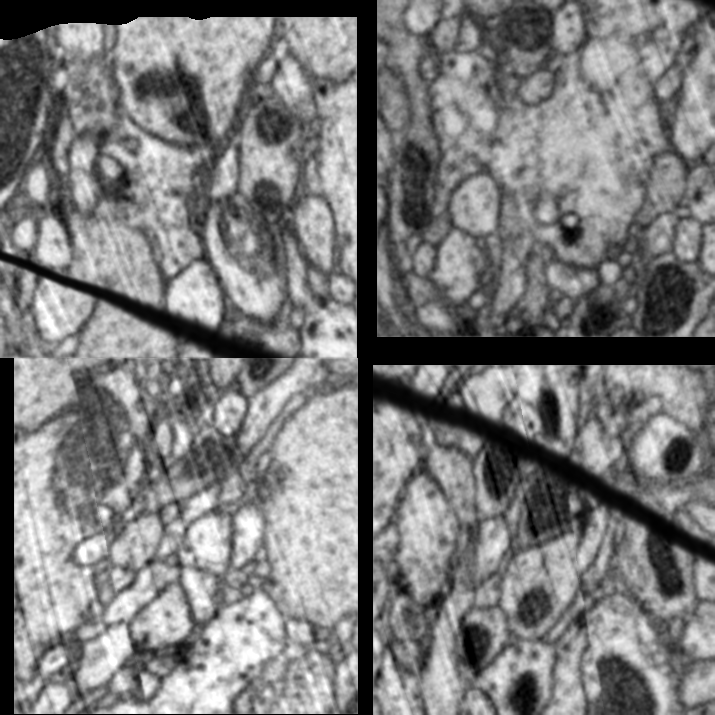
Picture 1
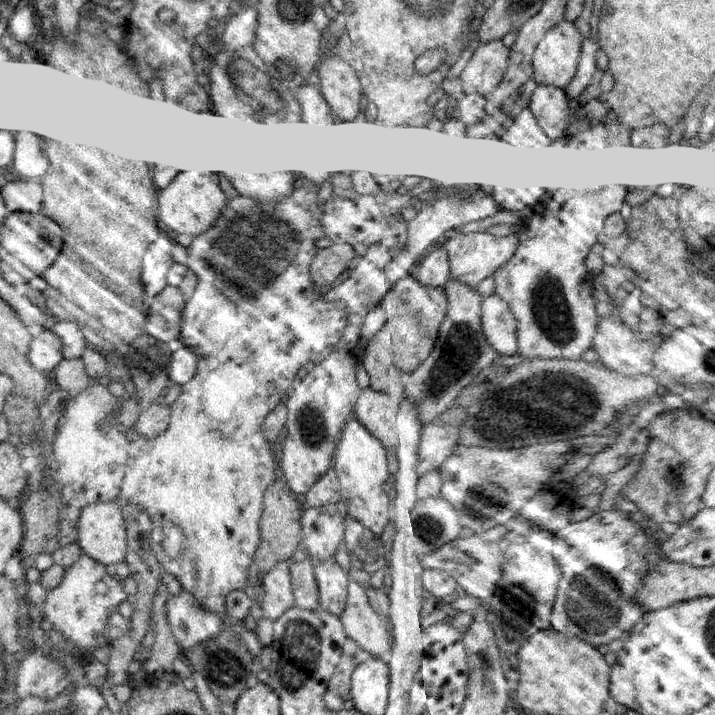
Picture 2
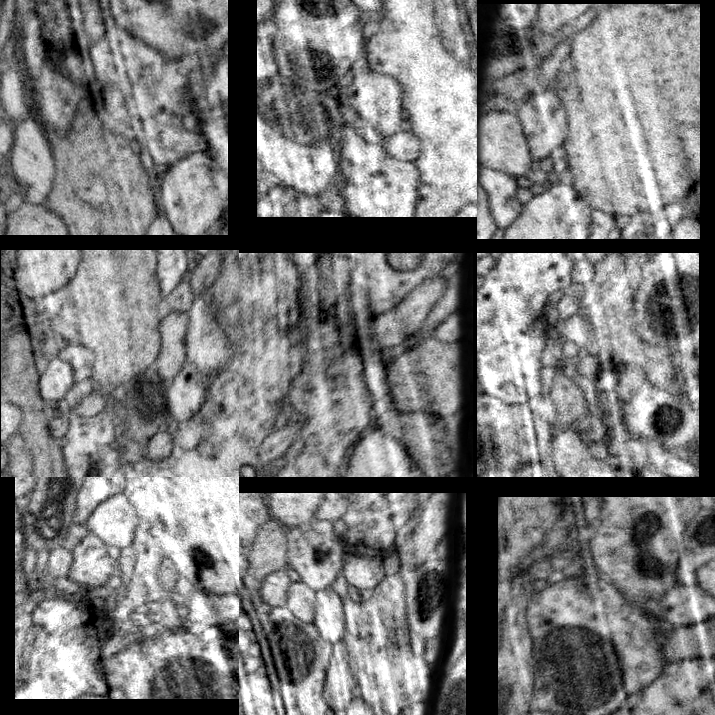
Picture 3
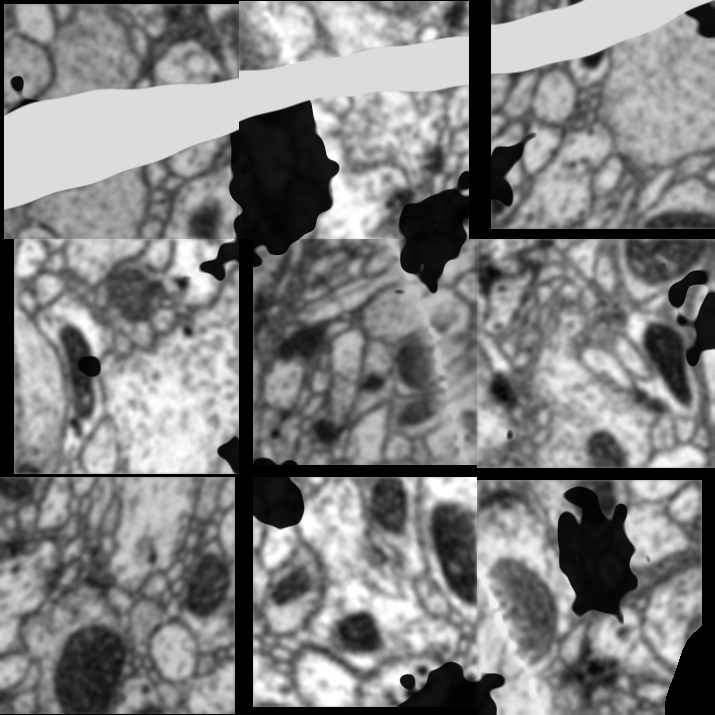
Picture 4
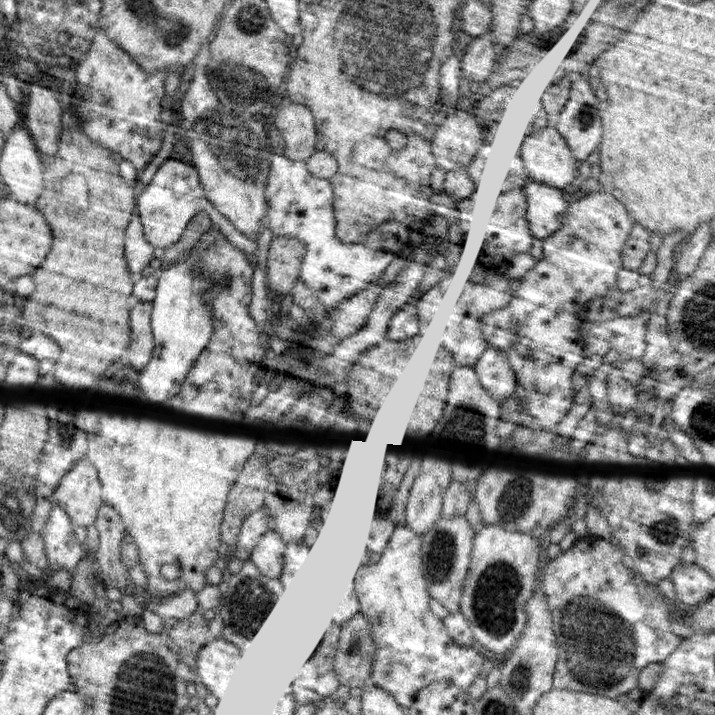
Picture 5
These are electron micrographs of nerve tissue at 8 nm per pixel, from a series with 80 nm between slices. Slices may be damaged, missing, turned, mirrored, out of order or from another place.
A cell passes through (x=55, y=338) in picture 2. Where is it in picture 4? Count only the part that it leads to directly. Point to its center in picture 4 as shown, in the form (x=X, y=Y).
(x=30, y=255)

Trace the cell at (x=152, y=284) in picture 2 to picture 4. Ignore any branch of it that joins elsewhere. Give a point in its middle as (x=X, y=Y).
(x=156, y=174)

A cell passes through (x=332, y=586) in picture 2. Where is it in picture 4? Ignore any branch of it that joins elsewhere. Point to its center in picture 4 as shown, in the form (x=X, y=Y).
(x=280, y=538)

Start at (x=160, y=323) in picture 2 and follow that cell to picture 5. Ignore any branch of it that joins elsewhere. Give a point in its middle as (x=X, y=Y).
(x=140, y=352)

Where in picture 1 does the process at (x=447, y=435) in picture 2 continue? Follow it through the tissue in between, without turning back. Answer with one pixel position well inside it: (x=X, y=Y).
(x=492, y=542)

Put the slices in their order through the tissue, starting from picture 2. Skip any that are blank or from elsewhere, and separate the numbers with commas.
2, 1, 3, 5, 4

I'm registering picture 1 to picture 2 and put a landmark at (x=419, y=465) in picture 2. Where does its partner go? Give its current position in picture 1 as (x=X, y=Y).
(x=487, y=561)

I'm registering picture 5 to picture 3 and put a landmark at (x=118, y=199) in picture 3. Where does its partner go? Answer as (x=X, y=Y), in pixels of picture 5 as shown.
(x=98, y=203)

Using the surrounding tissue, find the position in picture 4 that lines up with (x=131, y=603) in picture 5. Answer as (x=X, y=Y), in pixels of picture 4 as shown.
(x=99, y=573)

